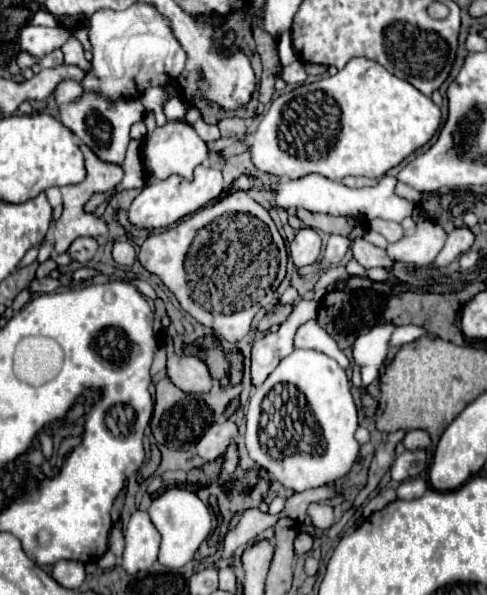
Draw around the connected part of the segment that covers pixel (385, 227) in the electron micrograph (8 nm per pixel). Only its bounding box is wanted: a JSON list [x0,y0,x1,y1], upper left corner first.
[371,220,403,242]

